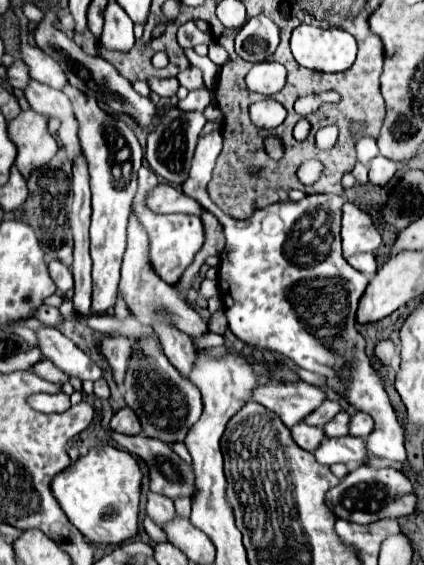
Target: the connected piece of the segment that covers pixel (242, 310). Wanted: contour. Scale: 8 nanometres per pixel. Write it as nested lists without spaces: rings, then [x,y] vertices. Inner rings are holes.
[[[212,132],[204,138],[198,140],[194,160],[192,160],[192,170],[188,180],[182,184],[184,194],[190,198],[198,200],[204,210],[212,212],[226,236],[226,248],[220,254],[220,274],[218,274],[218,288],[220,296],[226,308],[226,318],[228,326],[238,336],[242,342],[268,348],[272,352],[278,352],[296,366],[306,368],[314,372],[316,376],[324,378],[324,388],[344,396],[350,406],[356,410],[368,412],[374,420],[374,430],[364,438],[366,442],[366,456],[362,458],[360,464],[370,462],[372,458],[388,460],[392,466],[404,464],[406,462],[406,450],[404,450],[404,430],[400,428],[396,414],[392,410],[392,404],[388,400],[386,390],[382,388],[382,382],[378,378],[378,372],[372,368],[370,358],[366,354],[366,338],[358,332],[356,324],[356,310],[358,310],[358,300],[364,294],[368,286],[368,278],[352,268],[340,248],[340,216],[342,216],[342,196],[332,196],[332,194],[312,194],[307,195],[297,202],[290,200],[270,204],[266,208],[258,208],[252,212],[248,220],[234,220],[226,216],[210,198],[206,186],[212,180],[212,170],[216,164],[216,158],[222,150],[222,136],[220,132]],[[352,320],[352,334],[346,332],[346,322]]]

